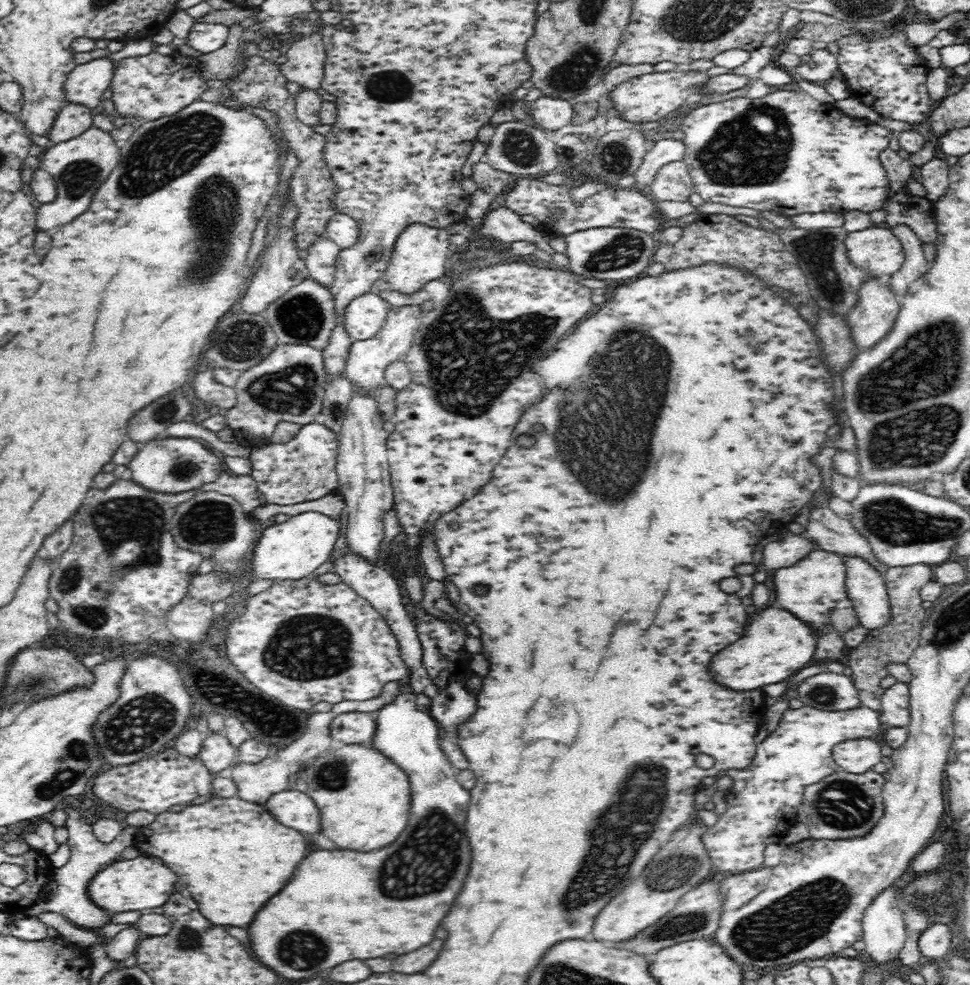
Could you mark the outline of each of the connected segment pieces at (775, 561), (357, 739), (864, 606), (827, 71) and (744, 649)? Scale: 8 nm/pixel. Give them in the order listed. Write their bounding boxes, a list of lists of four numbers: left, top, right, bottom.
[[762,533,817,570],[330,711,378,745],[845,554,891,628],[792,48,839,84],[710,608,818,690]]

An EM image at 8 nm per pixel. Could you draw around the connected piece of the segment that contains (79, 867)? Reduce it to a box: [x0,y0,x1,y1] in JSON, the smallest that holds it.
[21,803,136,930]

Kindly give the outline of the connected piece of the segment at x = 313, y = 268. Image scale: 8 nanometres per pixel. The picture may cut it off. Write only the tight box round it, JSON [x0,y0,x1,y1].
[305,234,341,289]

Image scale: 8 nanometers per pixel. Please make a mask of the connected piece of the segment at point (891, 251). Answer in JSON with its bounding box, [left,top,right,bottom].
[844,226,905,279]

